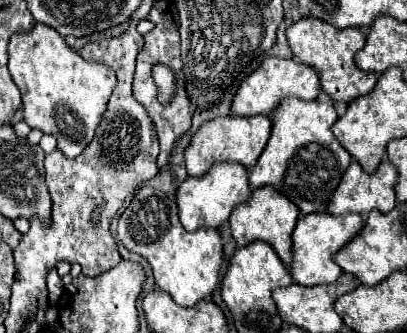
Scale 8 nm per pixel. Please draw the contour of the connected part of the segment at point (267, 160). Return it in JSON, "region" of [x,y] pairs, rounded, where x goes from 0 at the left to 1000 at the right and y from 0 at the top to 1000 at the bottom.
{"region":[[[700,297],[690,321],[666,339],[671,393],[666,417],[636,471],[631,495],[612,520],[617,568],[651,556],[690,574],[710,604],[720,604],[740,646],[799,640],[818,574],[828,568],[838,526],[862,495],[862,465],[818,411],[813,381],[823,375],[828,333],[813,309],[774,309],[740,297]]]}

